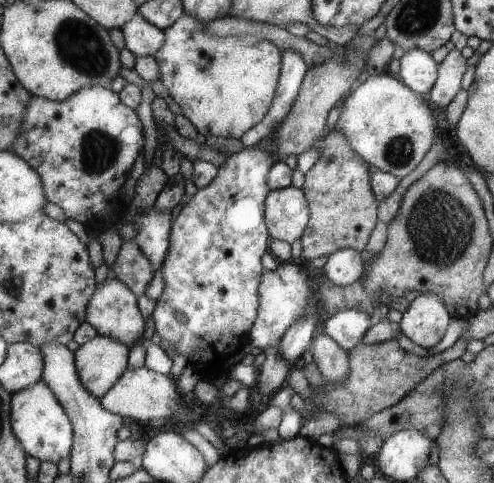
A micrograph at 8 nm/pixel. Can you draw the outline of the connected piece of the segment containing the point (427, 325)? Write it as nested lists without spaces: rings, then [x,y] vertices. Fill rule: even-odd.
[[[421,293],[410,302],[399,328],[404,336],[429,349],[438,344],[452,320],[444,300],[435,293]]]

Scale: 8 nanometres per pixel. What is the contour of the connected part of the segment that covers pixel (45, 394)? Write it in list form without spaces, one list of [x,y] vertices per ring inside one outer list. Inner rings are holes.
[[[46,379],[13,396],[13,426],[27,453],[41,462],[51,461],[59,465],[68,456],[73,456],[76,443],[74,421]]]

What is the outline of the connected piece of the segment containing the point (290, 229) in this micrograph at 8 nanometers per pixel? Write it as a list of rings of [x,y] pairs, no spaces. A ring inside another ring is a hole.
[[[289,185],[268,196],[267,224],[273,240],[291,244],[301,238],[310,219],[310,206],[302,189]]]

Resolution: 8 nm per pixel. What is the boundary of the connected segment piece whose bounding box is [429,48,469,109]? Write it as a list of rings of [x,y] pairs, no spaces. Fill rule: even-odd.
[[[460,49],[450,50],[448,56],[440,64],[439,78],[429,95],[436,107],[447,108],[461,90],[461,81],[469,68],[467,60]]]

